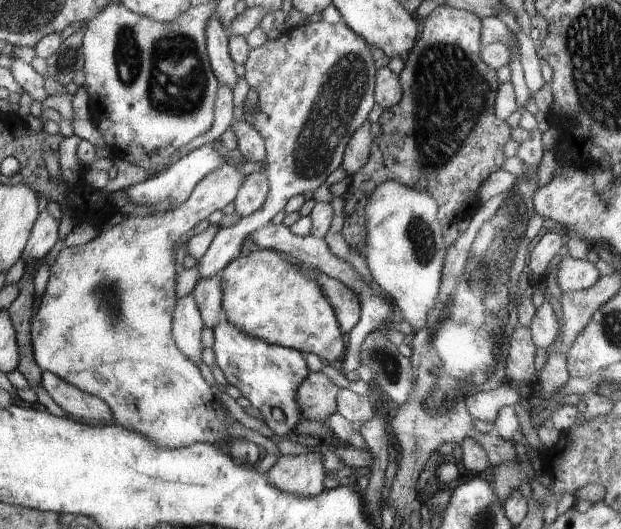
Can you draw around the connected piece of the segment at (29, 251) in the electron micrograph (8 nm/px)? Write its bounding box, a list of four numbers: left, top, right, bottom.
[21,209,60,265]

